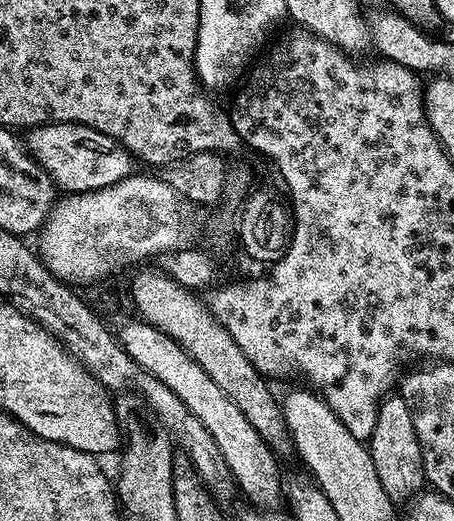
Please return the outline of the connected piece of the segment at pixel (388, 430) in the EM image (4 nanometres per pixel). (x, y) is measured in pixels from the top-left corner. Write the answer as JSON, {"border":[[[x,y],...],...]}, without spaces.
{"border":[[[391,393],[380,402],[369,450],[373,457],[373,469],[377,469],[377,477],[381,477],[381,485],[385,485],[385,493],[389,493],[394,503],[403,505],[406,499],[414,500],[424,490],[421,445],[417,441],[417,429],[413,429],[409,405],[405,405],[402,395]]]}

